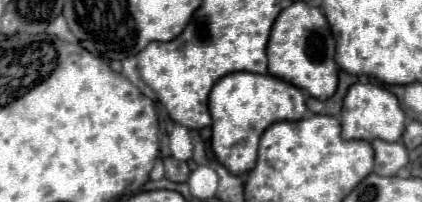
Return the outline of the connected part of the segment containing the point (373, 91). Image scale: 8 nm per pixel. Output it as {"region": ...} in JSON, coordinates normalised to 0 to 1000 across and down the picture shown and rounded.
{"region":[[[839,411],[820,480],[806,550],[806,609],[810,609],[810,688],[915,688],[915,698],[948,698],[957,658],[957,550],[943,520],[943,490],[919,441],[886,421],[886,411]]]}

